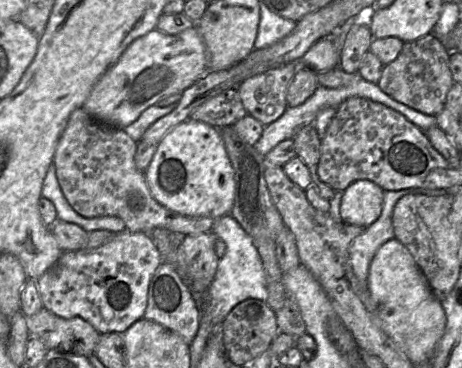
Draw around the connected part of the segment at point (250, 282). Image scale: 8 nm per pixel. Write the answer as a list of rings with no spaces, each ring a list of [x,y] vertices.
[[[231,214],[224,215],[214,221],[211,232],[224,243],[219,242],[221,257],[214,279],[207,290],[206,298],[209,303],[208,314],[211,313],[214,324],[221,325],[228,313],[238,303],[248,298],[267,302],[268,290],[265,270],[255,242],[237,220]]]

